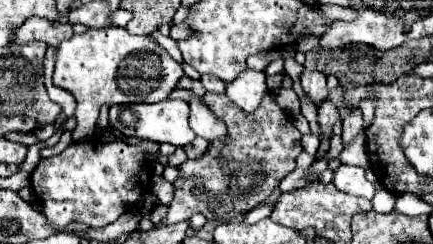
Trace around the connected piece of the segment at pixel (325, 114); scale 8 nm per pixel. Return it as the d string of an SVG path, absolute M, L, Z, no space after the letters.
M326 98L326 100L320 102L320 106L318 106L318 122L320 122L320 128L322 128L322 132L324 132L326 136L332 136L332 126L334 126L336 120L340 120L338 106L336 106L330 98Z

